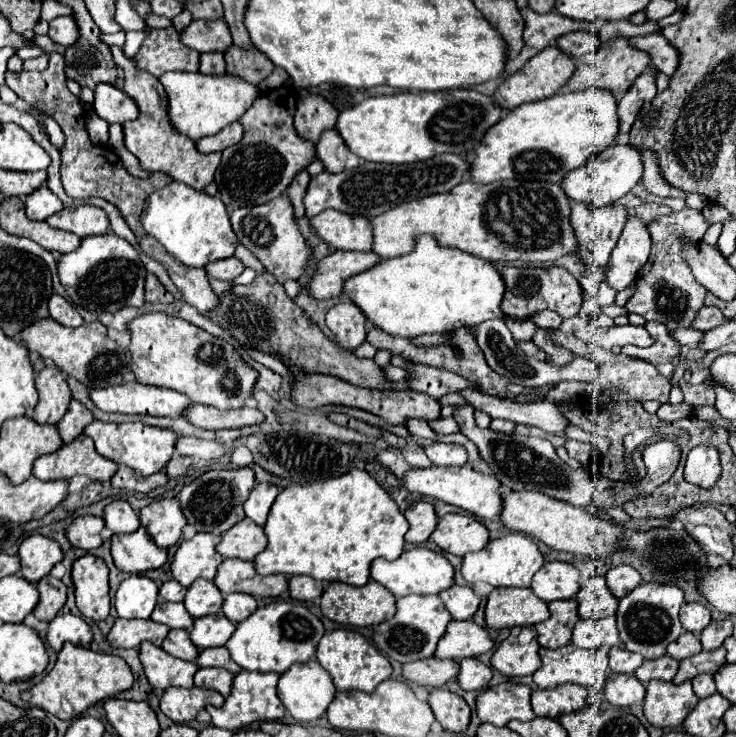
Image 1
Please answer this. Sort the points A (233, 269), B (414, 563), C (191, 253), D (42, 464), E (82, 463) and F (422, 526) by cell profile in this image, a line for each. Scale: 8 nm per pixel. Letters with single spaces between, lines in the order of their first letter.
A
B
C
D E
F

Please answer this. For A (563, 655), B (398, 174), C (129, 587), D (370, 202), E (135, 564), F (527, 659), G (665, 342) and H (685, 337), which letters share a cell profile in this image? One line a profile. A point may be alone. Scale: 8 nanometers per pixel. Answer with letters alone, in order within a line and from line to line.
A
B D
C
E
F
G
H

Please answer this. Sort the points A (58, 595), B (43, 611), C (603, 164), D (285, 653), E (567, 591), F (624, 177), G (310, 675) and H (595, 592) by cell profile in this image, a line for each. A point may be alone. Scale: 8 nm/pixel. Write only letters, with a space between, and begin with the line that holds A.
A B
C F
D
E
G
H

